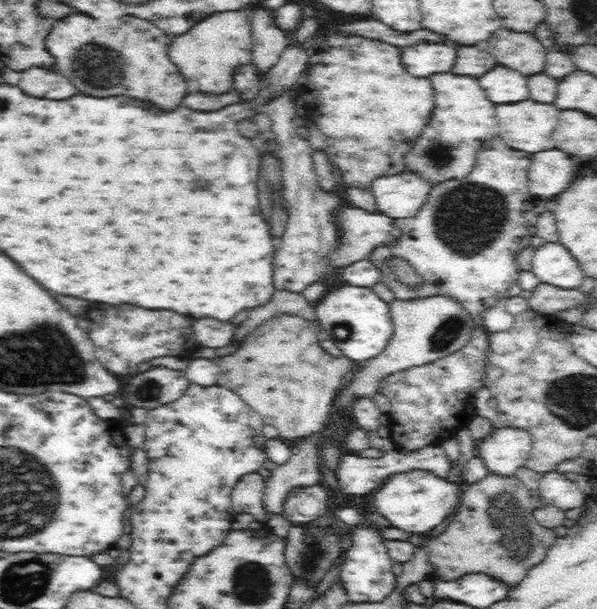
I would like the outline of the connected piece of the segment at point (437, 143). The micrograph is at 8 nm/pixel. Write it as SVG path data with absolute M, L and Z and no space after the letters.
M438 74L438 76L430 76L430 82L434 86L436 92L436 108L428 120L428 124L424 126L424 130L420 132L420 136L414 140L412 148L403 156L404 171L412 173L432 185L436 183L446 183L449 180L462 180L472 172L477 163L477 152L489 143L492 139L499 138L499 128L494 110L496 105L492 104L484 90L478 86L476 78L470 76L456 76L456 74Z

